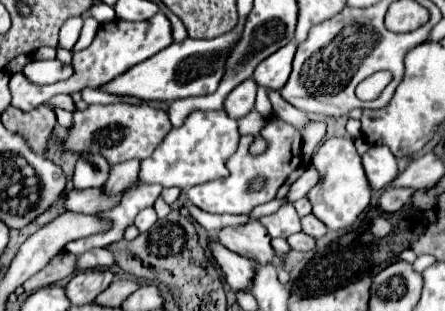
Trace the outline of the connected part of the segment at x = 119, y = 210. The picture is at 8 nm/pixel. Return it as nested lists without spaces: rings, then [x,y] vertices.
[[[136,184],[132,188],[128,188],[118,204],[112,208],[112,210],[106,210],[106,212],[100,212],[96,214],[100,220],[110,220],[110,228],[100,232],[100,234],[94,234],[94,236],[88,236],[88,238],[80,238],[80,240],[74,240],[74,242],[68,242],[68,246],[64,248],[66,252],[70,254],[84,254],[92,248],[106,248],[114,242],[120,242],[124,240],[124,232],[128,226],[134,224],[134,218],[140,210],[148,208],[154,204],[154,200],[160,196],[160,190],[162,186],[160,184]]]

